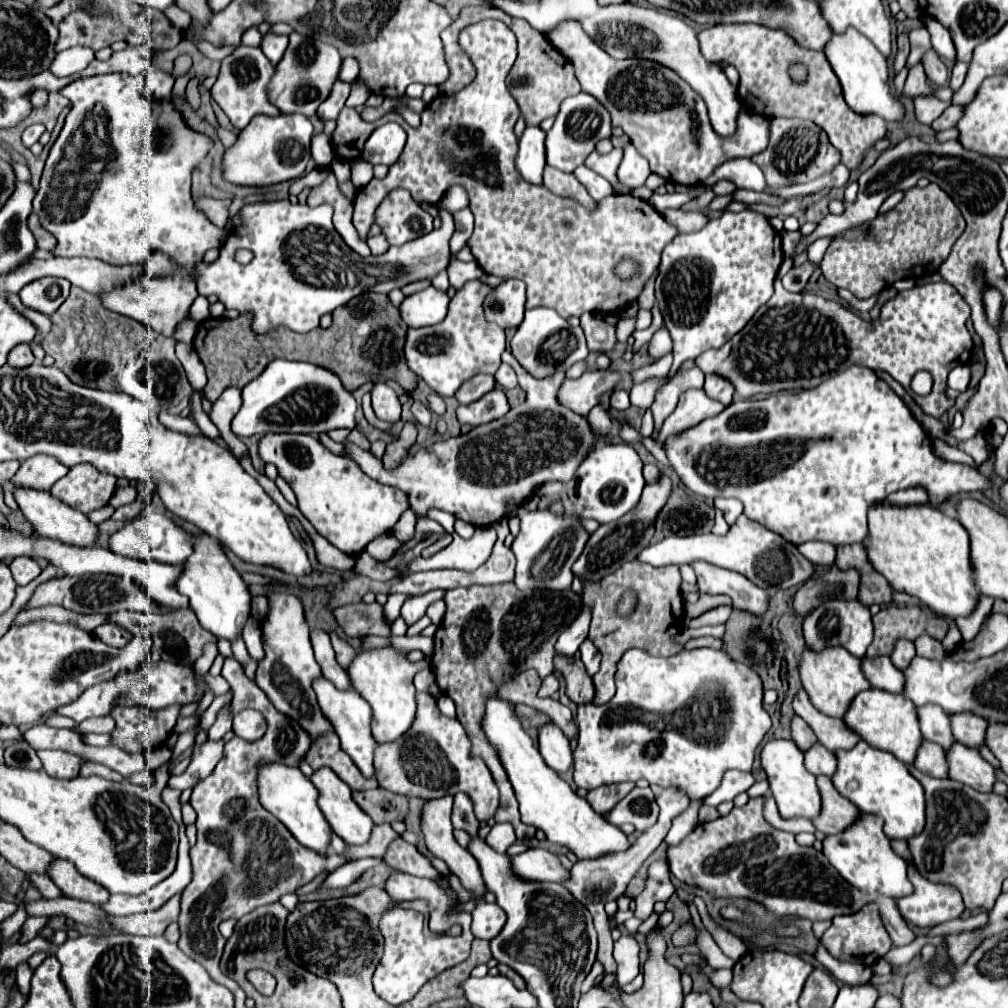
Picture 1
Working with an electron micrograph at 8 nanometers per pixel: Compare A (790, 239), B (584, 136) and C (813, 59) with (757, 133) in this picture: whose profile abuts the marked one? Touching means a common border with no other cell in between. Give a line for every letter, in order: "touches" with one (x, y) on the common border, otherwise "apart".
A: apart
B: touches (600, 103)
C: touches (757, 113)

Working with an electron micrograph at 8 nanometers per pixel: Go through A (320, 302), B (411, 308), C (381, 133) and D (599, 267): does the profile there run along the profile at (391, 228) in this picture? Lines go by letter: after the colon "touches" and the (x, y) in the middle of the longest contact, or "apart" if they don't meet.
A: touches (412, 240)
B: apart
C: apart
D: touches (390, 192)

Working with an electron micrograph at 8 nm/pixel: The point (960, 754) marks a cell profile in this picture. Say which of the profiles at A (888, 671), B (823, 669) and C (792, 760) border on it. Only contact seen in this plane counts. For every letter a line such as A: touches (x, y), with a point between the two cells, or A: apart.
A: apart
B: apart
C: apart

